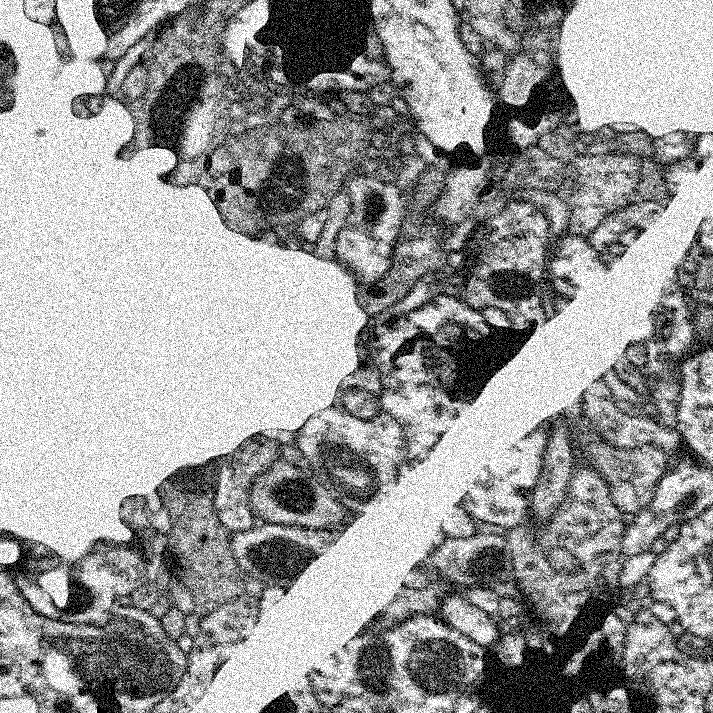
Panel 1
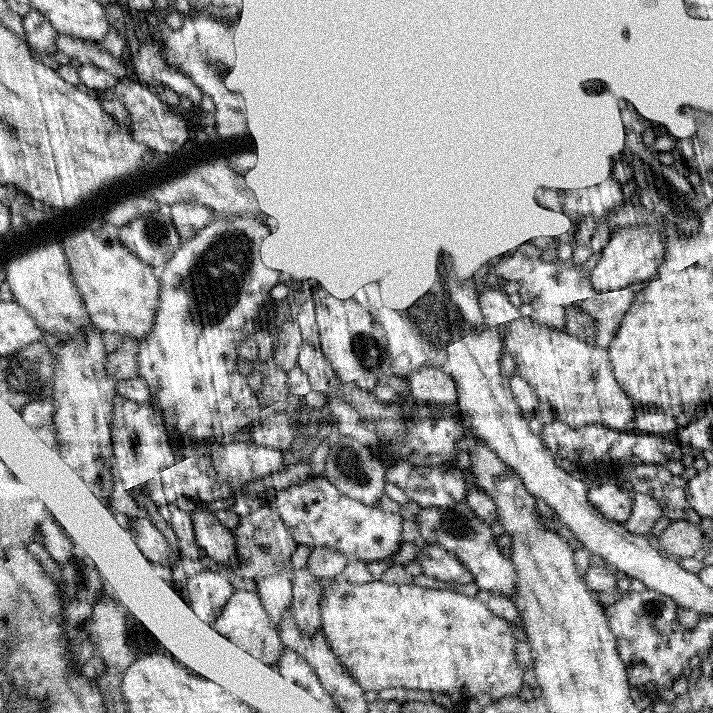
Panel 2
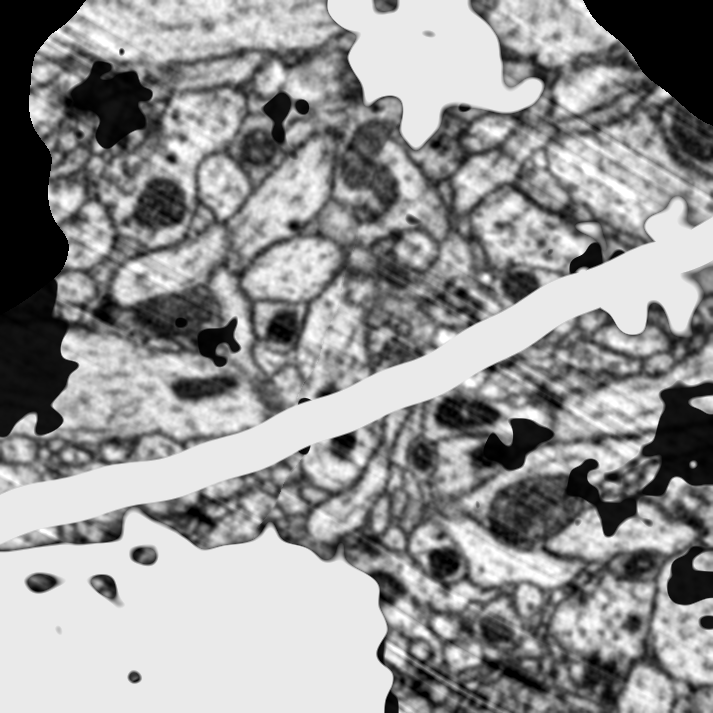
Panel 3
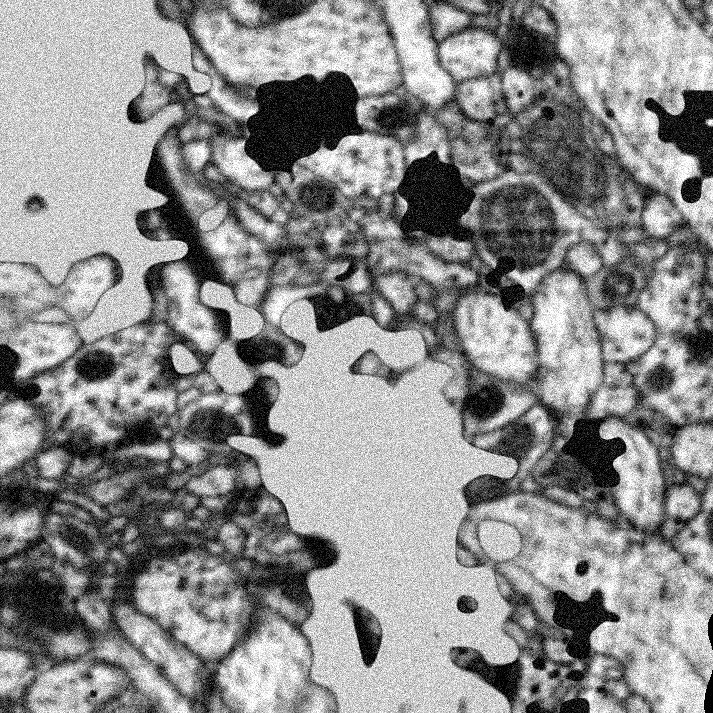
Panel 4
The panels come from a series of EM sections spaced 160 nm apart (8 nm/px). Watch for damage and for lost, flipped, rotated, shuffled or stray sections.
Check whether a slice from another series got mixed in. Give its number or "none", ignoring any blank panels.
1

